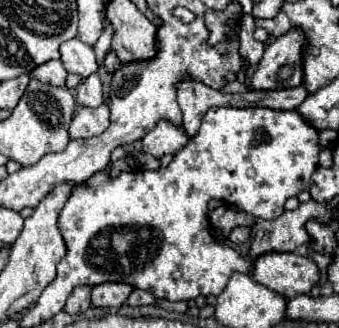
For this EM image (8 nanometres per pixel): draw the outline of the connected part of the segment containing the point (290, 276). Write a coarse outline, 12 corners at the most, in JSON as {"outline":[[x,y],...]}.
{"outline":[[298,253],[254,261],[254,281],[284,297],[310,293],[318,265]]}

